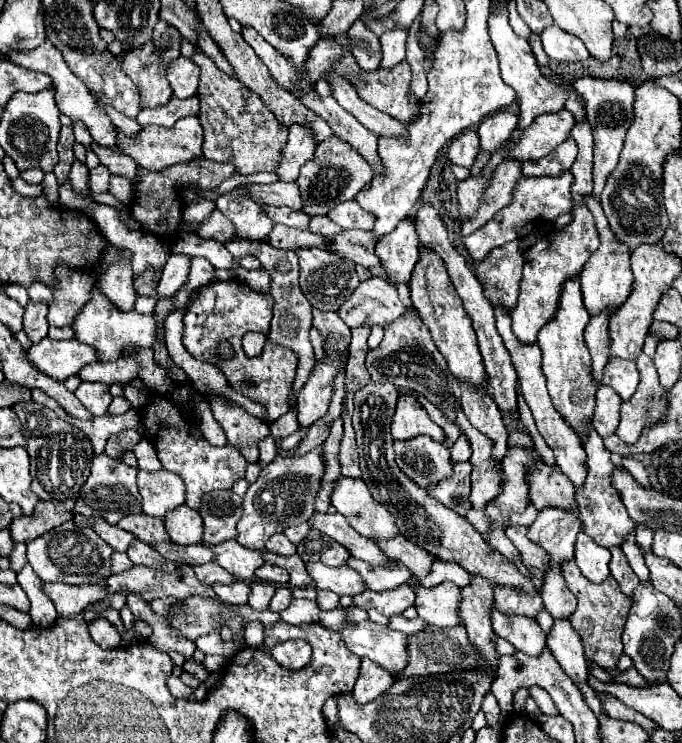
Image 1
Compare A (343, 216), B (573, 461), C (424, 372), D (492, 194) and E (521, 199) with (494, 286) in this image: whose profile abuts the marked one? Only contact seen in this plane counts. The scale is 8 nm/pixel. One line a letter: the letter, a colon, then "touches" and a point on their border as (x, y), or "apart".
A: apart
B: touches (502, 305)
C: apart
D: apart
E: touches (497, 247)

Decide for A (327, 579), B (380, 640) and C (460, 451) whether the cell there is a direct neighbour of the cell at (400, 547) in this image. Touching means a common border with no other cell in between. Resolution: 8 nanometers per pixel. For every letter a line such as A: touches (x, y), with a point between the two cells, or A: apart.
A: apart
B: apart
C: apart

